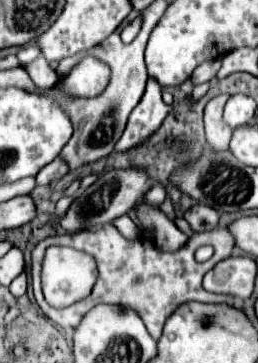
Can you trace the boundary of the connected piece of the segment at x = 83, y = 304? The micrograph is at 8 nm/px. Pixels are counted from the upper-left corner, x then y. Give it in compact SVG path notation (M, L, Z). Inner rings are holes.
M105 225L97 231L81 231L77 235L53 235L53 237L47 237L43 239L35 251L33 251L33 291L35 291L35 299L37 299L37 305L41 307L41 311L53 321L57 323L59 327L71 331L75 325L79 325L79 321L83 319L83 315L93 309L95 305L99 303L109 303L109 305L123 305L123 307L131 307L135 309L147 331L151 333L151 337L157 341L163 333L163 325L165 321L171 317L171 313L183 305L183 303L189 303L189 301L199 301L199 303L227 303L227 305L235 305L233 297L227 297L227 295L213 295L213 293L207 293L203 287L201 287L201 279L203 275L213 269L219 261L223 261L225 257L231 255L231 249L235 247L233 243L233 237L231 233L227 233L227 229L213 229L213 231L203 231L203 233L197 233L193 235L187 245L175 253L159 253L155 249L155 245L147 239L137 239L137 241L127 241L113 225ZM49 245L69 245L73 249L81 249L85 253L91 253L95 259L97 259L97 267L99 267L99 279L91 291L91 295L83 301L77 301L65 309L55 309L51 305L47 305L47 301L43 299L43 293L41 293L41 271L39 271L39 265L43 261L43 255L45 255L45 249ZM203 245L211 245L215 249L213 257L205 263L197 263L195 261L195 251Z

